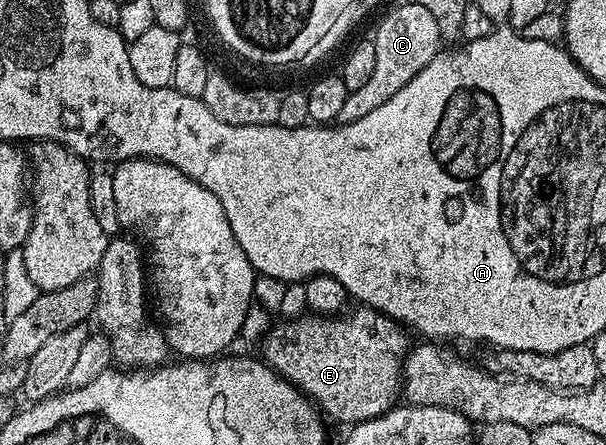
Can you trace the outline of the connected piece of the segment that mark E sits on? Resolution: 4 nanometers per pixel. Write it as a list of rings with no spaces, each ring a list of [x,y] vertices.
[[[360,305],[355,309],[357,311],[336,320],[323,314],[305,313],[301,319],[292,319],[277,327],[275,324],[263,340],[265,343],[262,352],[268,366],[277,375],[300,388],[329,420],[337,419],[340,423],[348,423],[347,425],[365,423],[397,406],[402,395],[404,356],[410,350],[409,332],[401,324],[372,307]]]

